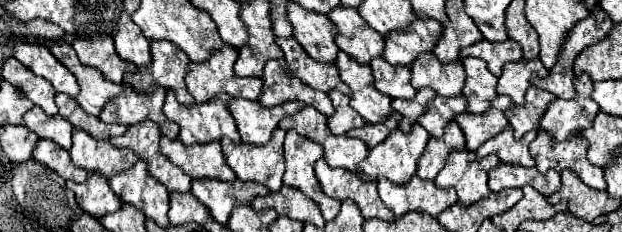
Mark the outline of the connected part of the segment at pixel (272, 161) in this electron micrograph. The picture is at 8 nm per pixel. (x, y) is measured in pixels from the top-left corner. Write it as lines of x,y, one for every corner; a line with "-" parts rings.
274,131
270,143
262,147
244,147
242,143
234,147
228,139
222,139
222,153
226,163
236,171
238,179
242,181
256,181
266,185
272,193
282,189
282,175
284,175
284,131

